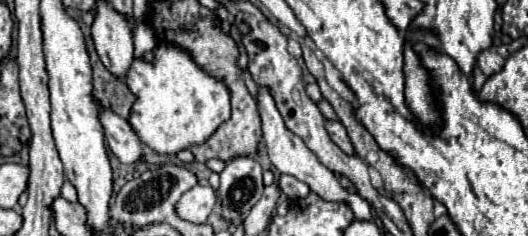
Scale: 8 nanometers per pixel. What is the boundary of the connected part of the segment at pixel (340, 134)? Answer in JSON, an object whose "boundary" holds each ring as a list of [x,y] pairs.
{"boundary":[[[326,121],[326,131],[328,131],[328,135],[332,137],[332,141],[334,141],[346,155],[356,157],[354,147],[350,145],[350,137],[348,137],[348,133],[346,133],[346,129],[344,129],[344,125],[342,125],[340,121]]]}

